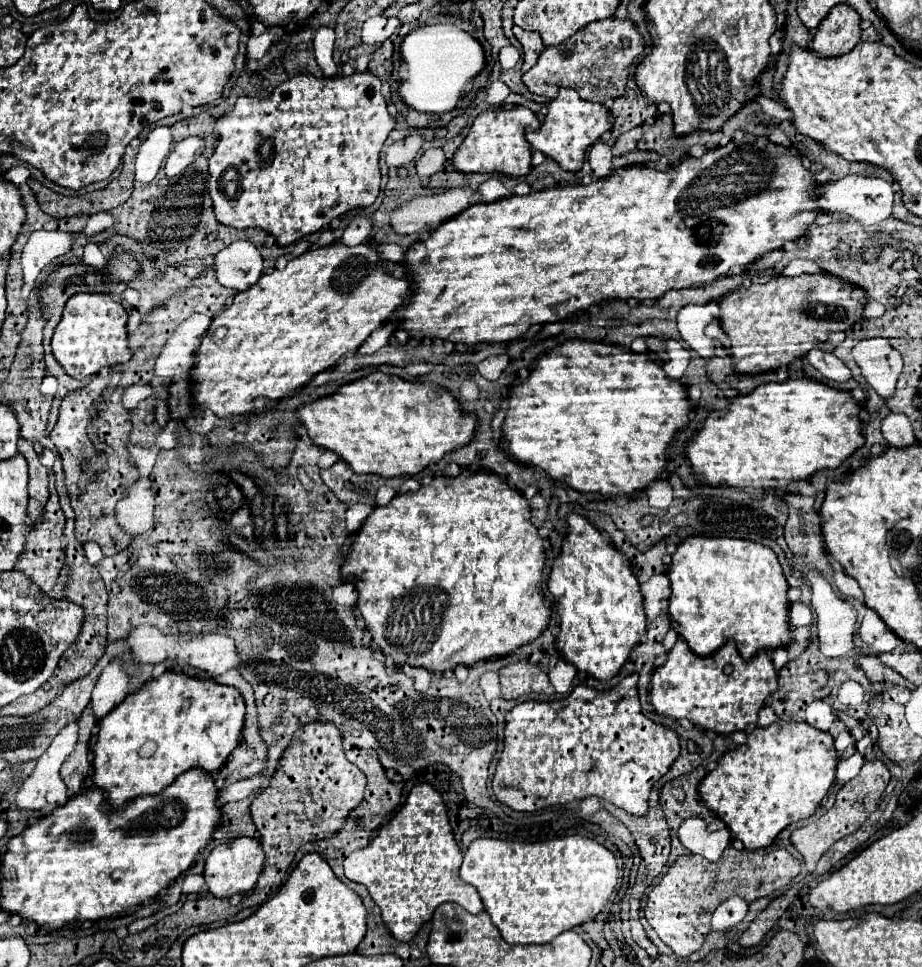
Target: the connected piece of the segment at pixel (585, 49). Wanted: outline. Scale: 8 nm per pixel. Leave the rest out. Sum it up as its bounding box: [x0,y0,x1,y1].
[523,18,643,104]

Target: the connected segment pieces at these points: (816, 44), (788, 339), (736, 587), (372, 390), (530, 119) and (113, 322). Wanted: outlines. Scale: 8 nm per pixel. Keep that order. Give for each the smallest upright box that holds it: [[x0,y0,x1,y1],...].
[[813,4,861,56],[717,274,863,376],[667,536,791,660],[295,370,475,476],[453,106,539,176],[51,292,131,380]]

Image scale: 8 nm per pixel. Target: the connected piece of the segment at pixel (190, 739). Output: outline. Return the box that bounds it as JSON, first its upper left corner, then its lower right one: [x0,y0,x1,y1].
[93,670,245,808]

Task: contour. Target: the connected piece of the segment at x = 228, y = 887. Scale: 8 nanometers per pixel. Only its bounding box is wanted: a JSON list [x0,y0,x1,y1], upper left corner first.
[203,836,265,898]

